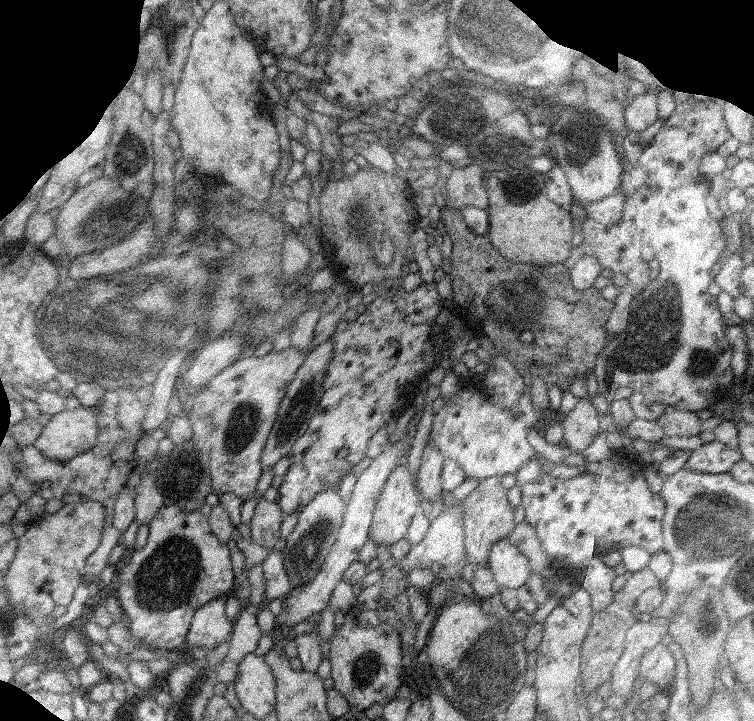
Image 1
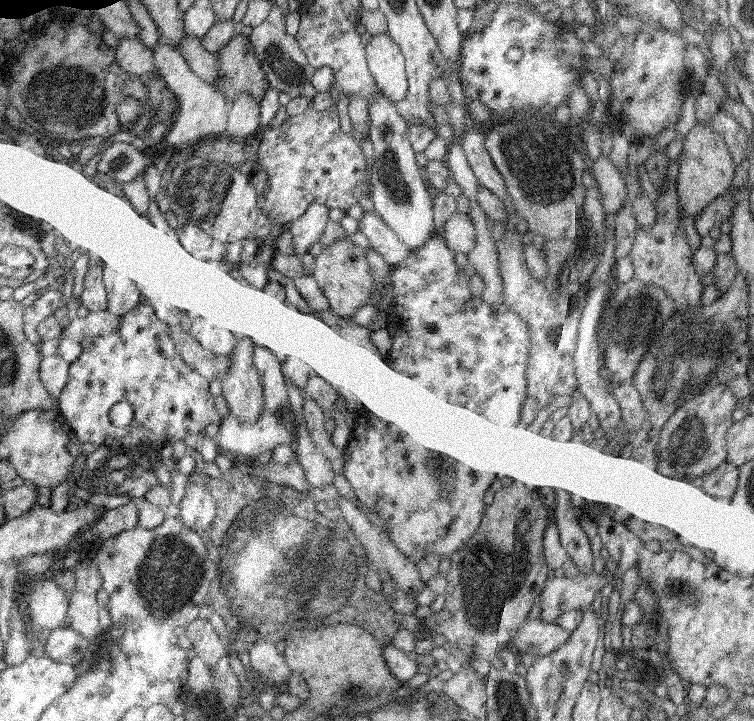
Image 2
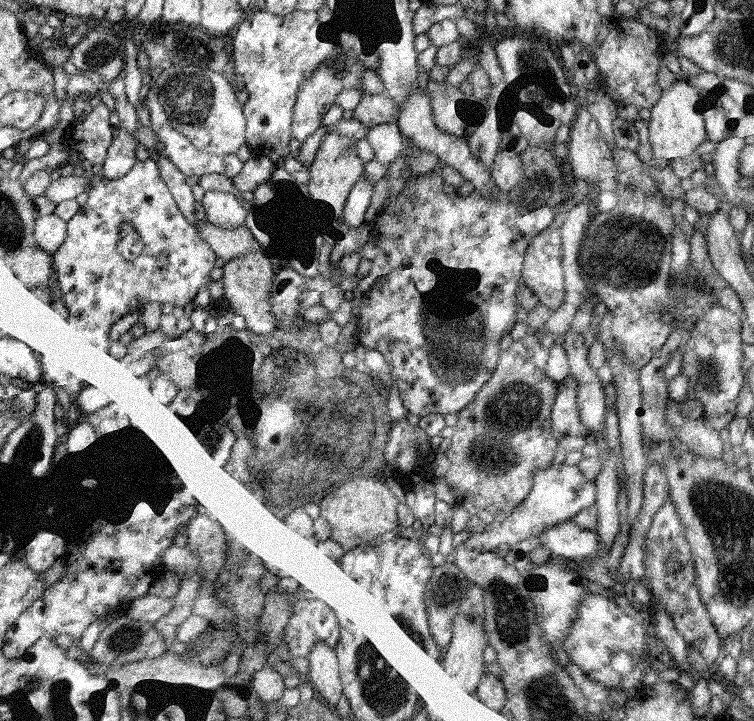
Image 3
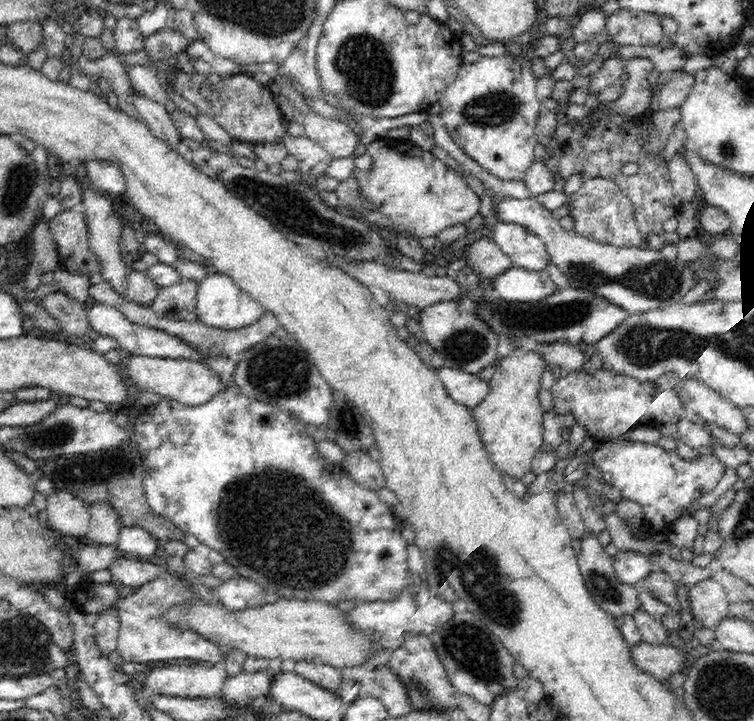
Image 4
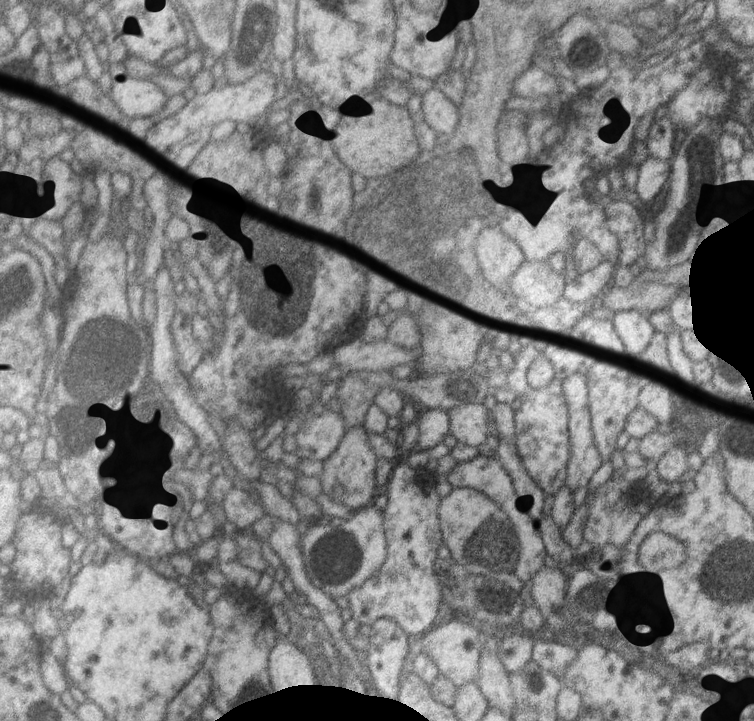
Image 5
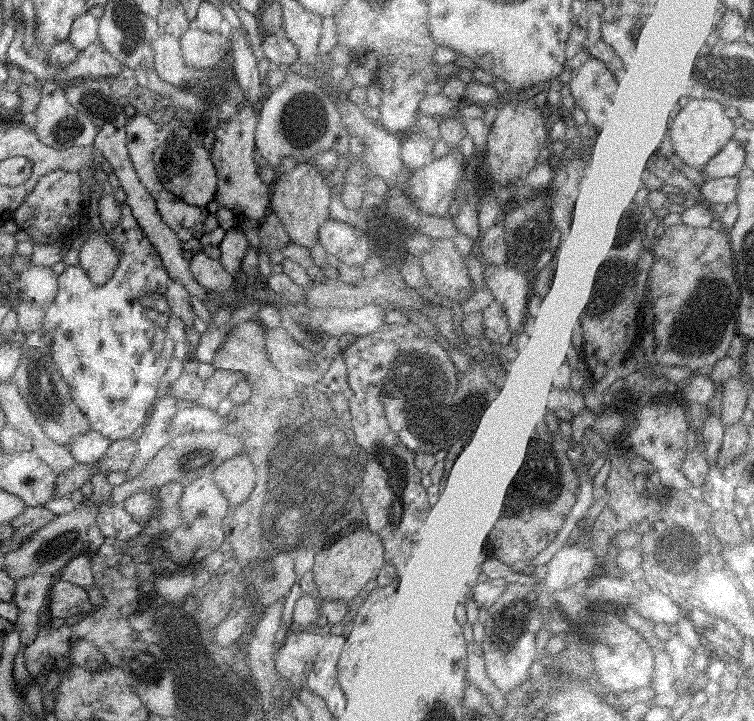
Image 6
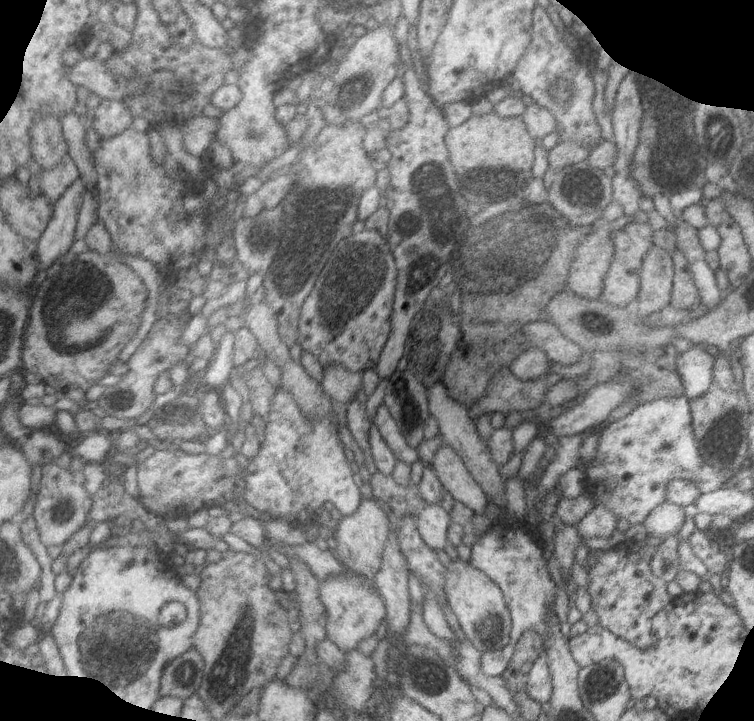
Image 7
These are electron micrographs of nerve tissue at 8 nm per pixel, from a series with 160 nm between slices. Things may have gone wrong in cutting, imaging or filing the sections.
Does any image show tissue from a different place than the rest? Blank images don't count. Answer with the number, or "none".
4

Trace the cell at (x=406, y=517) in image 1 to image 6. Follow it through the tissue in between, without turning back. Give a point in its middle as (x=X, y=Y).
(x=300, y=200)

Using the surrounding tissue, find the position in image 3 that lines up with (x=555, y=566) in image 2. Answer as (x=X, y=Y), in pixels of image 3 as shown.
(x=572, y=453)

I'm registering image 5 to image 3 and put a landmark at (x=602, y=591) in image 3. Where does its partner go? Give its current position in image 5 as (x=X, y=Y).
(x=133, y=62)

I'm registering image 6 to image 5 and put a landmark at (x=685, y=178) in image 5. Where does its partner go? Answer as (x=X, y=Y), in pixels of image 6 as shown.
(x=48, y=565)

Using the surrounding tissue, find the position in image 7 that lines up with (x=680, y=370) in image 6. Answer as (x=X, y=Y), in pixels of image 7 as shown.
(x=94, y=256)

